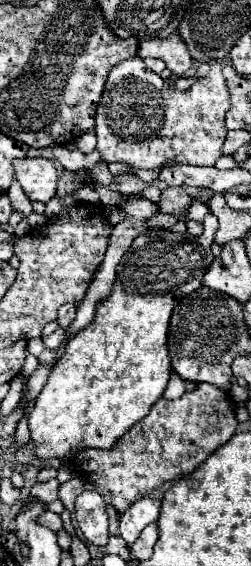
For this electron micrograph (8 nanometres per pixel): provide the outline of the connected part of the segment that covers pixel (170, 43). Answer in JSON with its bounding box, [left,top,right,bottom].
[138,33,192,77]

